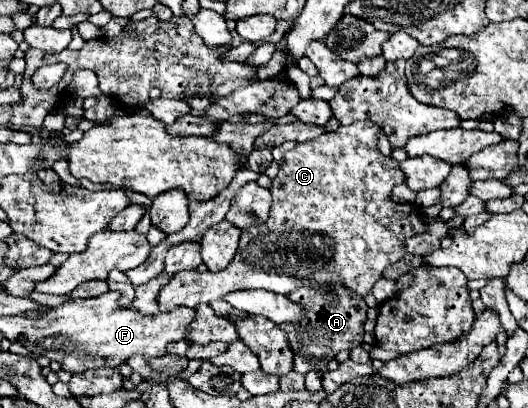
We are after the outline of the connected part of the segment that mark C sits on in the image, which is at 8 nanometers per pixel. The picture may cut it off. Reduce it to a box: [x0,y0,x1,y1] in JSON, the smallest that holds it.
[160,120,426,310]

